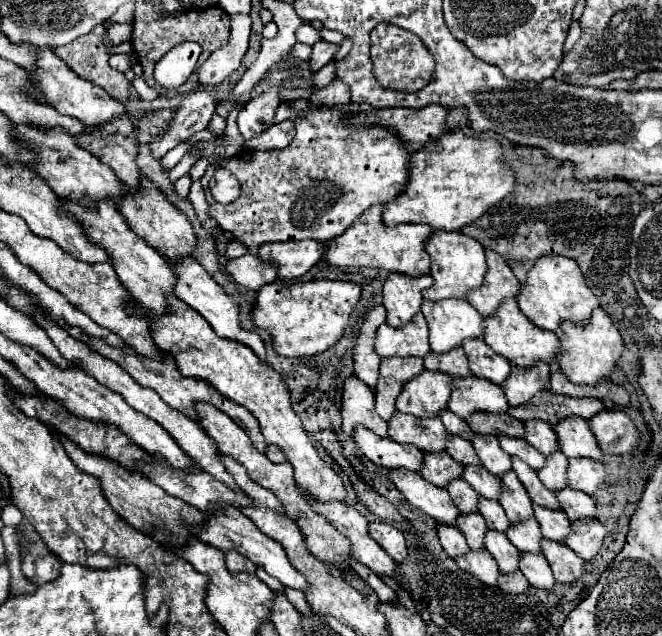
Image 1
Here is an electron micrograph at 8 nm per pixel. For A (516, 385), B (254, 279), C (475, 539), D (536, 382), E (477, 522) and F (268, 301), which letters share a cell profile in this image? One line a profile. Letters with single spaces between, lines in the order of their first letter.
A D
B
C E
F

